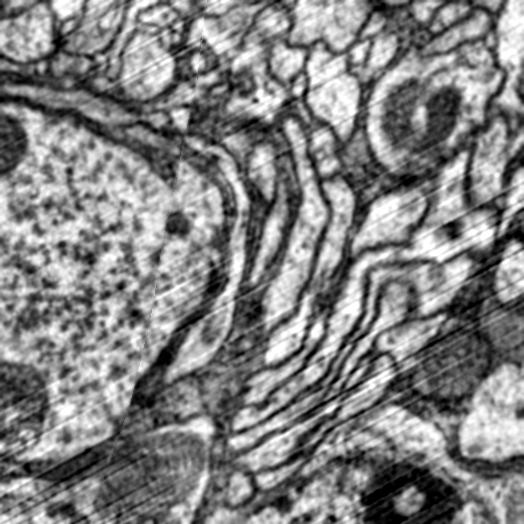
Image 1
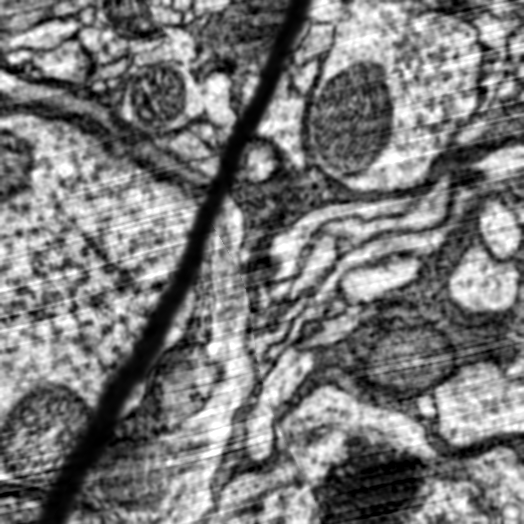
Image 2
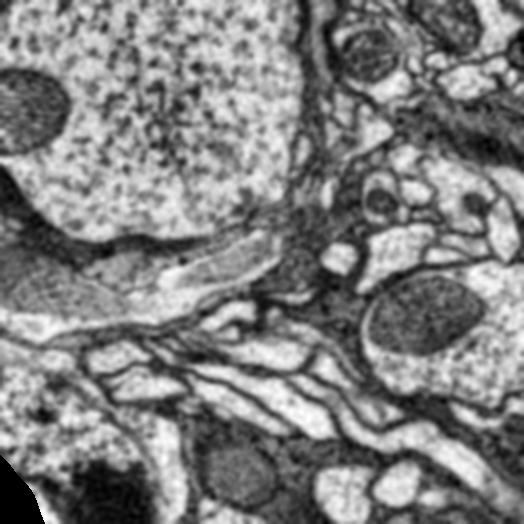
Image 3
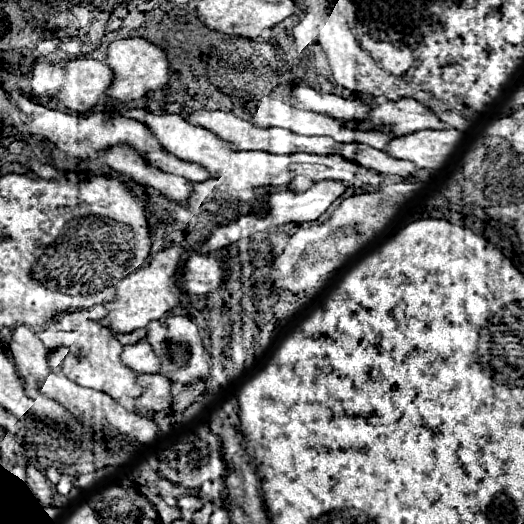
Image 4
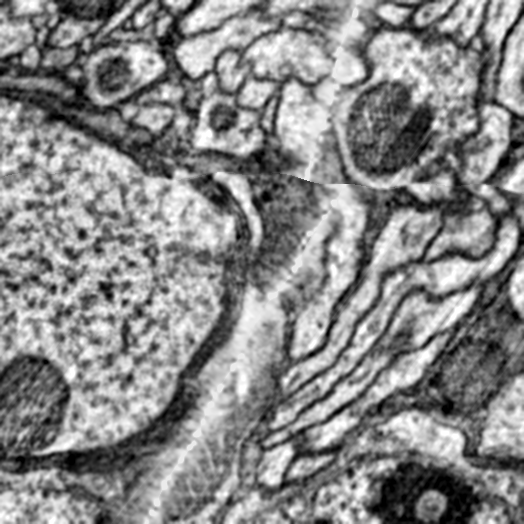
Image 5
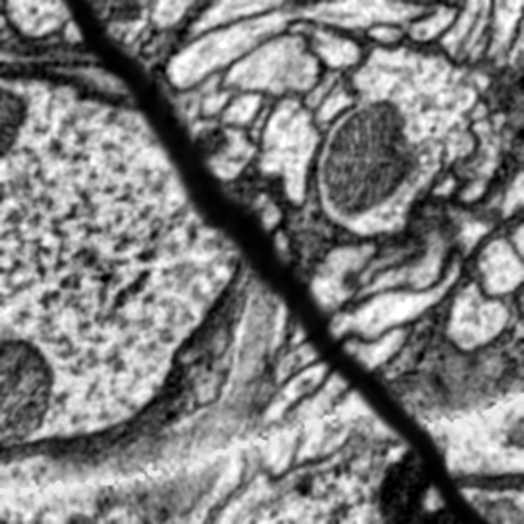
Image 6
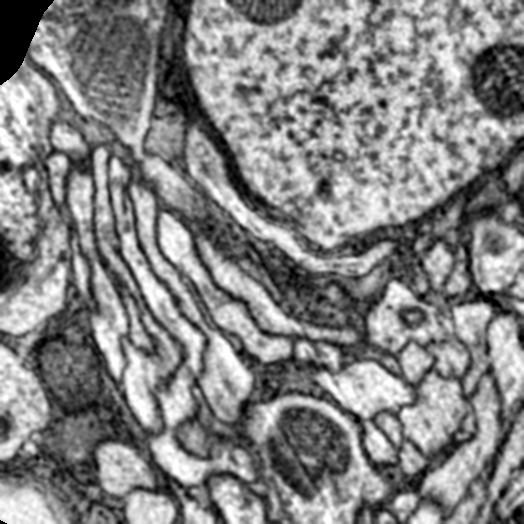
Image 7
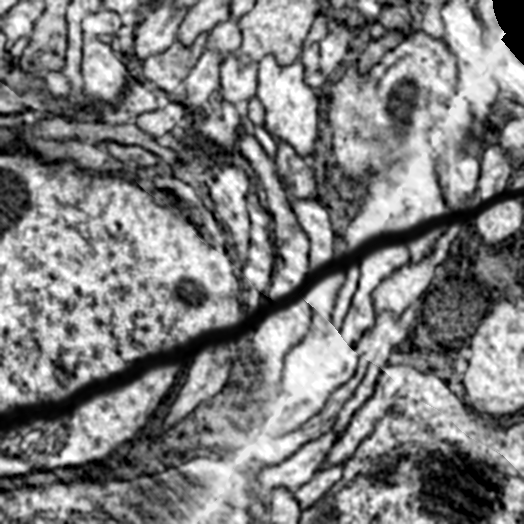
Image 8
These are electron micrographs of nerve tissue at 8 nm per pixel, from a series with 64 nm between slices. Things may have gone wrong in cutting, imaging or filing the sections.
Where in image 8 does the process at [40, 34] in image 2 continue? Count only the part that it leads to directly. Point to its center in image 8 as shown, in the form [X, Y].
[20, 20]

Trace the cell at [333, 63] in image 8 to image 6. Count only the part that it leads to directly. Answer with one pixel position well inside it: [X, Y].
[341, 98]

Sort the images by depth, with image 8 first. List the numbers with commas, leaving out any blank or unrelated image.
8, 1, 7, 5, 6, 4, 3, 2

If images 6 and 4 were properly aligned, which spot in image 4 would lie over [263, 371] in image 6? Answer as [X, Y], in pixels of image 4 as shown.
[392, 197]

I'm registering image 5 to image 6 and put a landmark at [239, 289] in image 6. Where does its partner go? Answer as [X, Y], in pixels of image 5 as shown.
[237, 321]

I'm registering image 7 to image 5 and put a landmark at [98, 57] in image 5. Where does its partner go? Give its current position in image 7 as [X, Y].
[517, 236]

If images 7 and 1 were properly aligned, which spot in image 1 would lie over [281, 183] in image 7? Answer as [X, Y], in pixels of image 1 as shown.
[187, 264]

